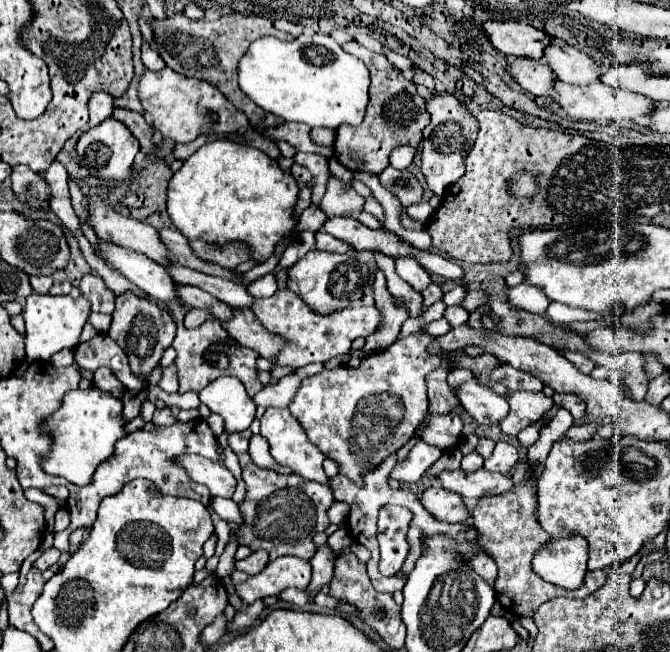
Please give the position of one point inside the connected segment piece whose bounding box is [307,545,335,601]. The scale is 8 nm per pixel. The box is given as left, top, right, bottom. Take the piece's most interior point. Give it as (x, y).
(322, 563)

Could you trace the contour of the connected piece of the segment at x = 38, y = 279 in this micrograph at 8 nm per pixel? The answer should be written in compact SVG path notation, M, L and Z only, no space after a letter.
M33 275L31 277L31 285L33 285L33 291L37 293L47 293L49 287L53 285L53 277L51 275Z

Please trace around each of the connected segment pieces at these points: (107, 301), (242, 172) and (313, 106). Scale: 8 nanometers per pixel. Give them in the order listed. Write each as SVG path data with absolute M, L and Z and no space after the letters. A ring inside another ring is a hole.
M97 273L85 275L83 283L79 285L79 289L91 301L91 309L93 311L97 311L97 313L113 313L116 296L107 289L107 285L103 283L103 279ZM87 279L93 279L93 281L87 283Z
M217 139L203 145L173 173L167 187L167 213L187 239L203 239L215 245L243 241L251 249L249 259L265 263L279 243L287 237L291 241L299 237L289 235L297 227L293 213L297 197L299 185L295 177L285 173L275 159L255 147Z
M305 33L291 43L275 37L253 41L239 61L239 87L261 109L309 127L337 129L341 123L359 125L369 101L369 71L363 61L345 53L323 33Z

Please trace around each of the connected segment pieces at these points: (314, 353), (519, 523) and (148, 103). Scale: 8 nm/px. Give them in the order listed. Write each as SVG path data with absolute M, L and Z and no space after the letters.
M277 289L275 295L265 301L257 299L251 305L251 311L271 335L279 335L285 339L285 347L277 353L273 363L279 367L293 367L293 369L305 367L309 363L325 363L333 357L349 353L353 339L371 335L381 321L377 307L349 307L333 313L331 321L329 317L317 317L289 289Z
M523 463L525 477L513 485L511 491L501 493L501 495L487 495L477 501L477 507L473 509L473 525L481 533L481 545L493 555L499 575L495 581L495 595L497 601L503 605L505 611L521 617L527 615L531 617L539 605L543 605L549 599L555 597L575 597L575 599L585 599L591 593L595 593L605 579L615 571L615 567L599 569L599 571L589 571L585 577L583 587L576 590L559 589L547 581L543 581L539 575L533 573L531 559L533 555L551 541L547 533L543 533L541 525L537 523L535 517L535 505L537 505L537 475L539 475L539 465L529 465Z
M169 67L161 71L143 69L137 93L145 113L153 117L153 129L177 143L189 143L205 133L245 133L249 129L247 117L237 111L219 89L207 81L183 77Z

